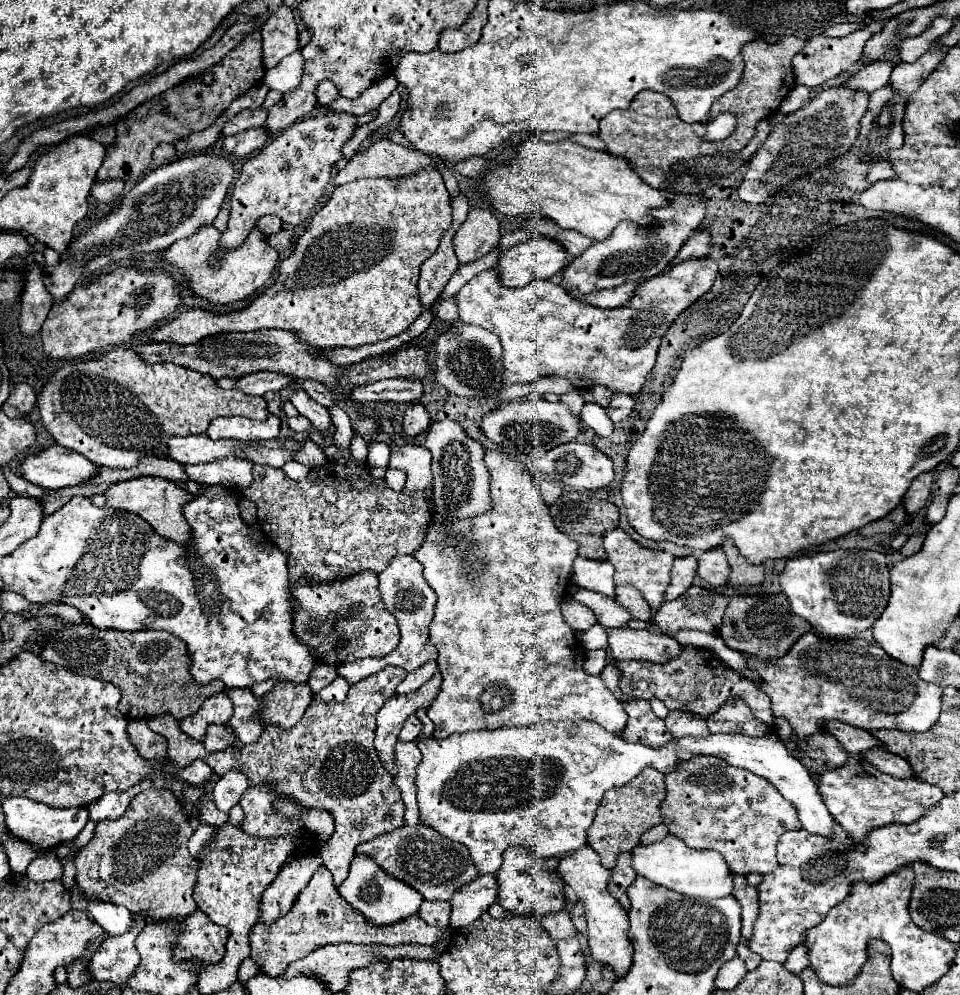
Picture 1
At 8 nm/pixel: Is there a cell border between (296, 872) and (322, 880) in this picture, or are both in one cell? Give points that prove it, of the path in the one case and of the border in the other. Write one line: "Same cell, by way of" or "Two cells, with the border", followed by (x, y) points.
Two cells, with the border (257, 923), (271, 925), (273, 921), (278, 921), (282, 916), (285, 916), (285, 913), (292, 909), (300, 892), (308, 885), (314, 872), (323, 865)

